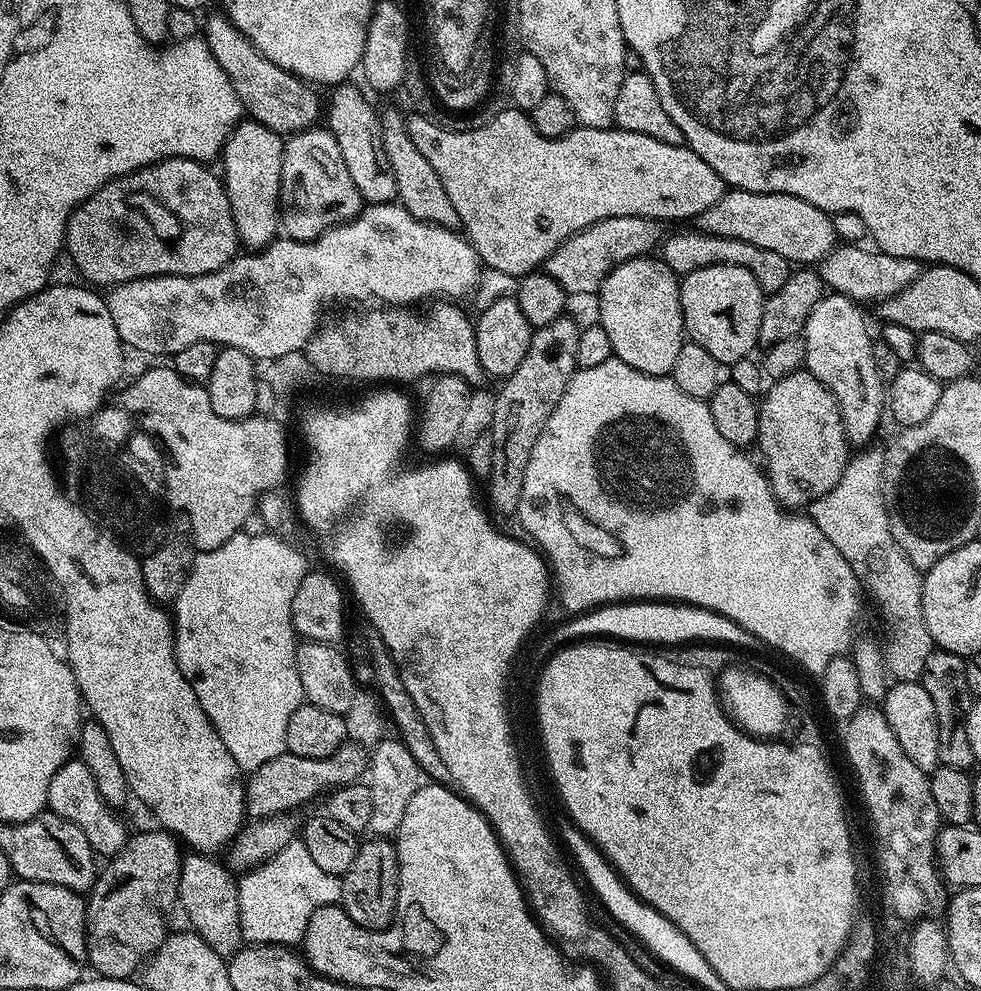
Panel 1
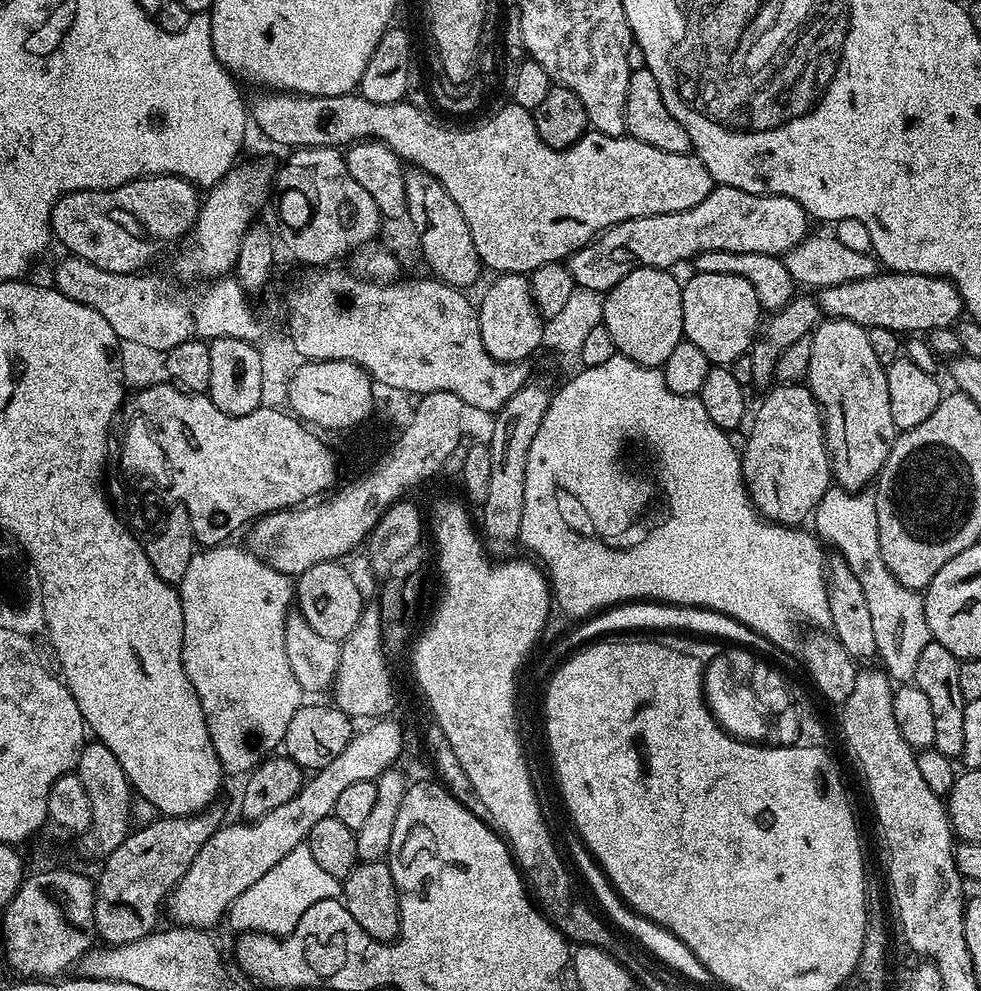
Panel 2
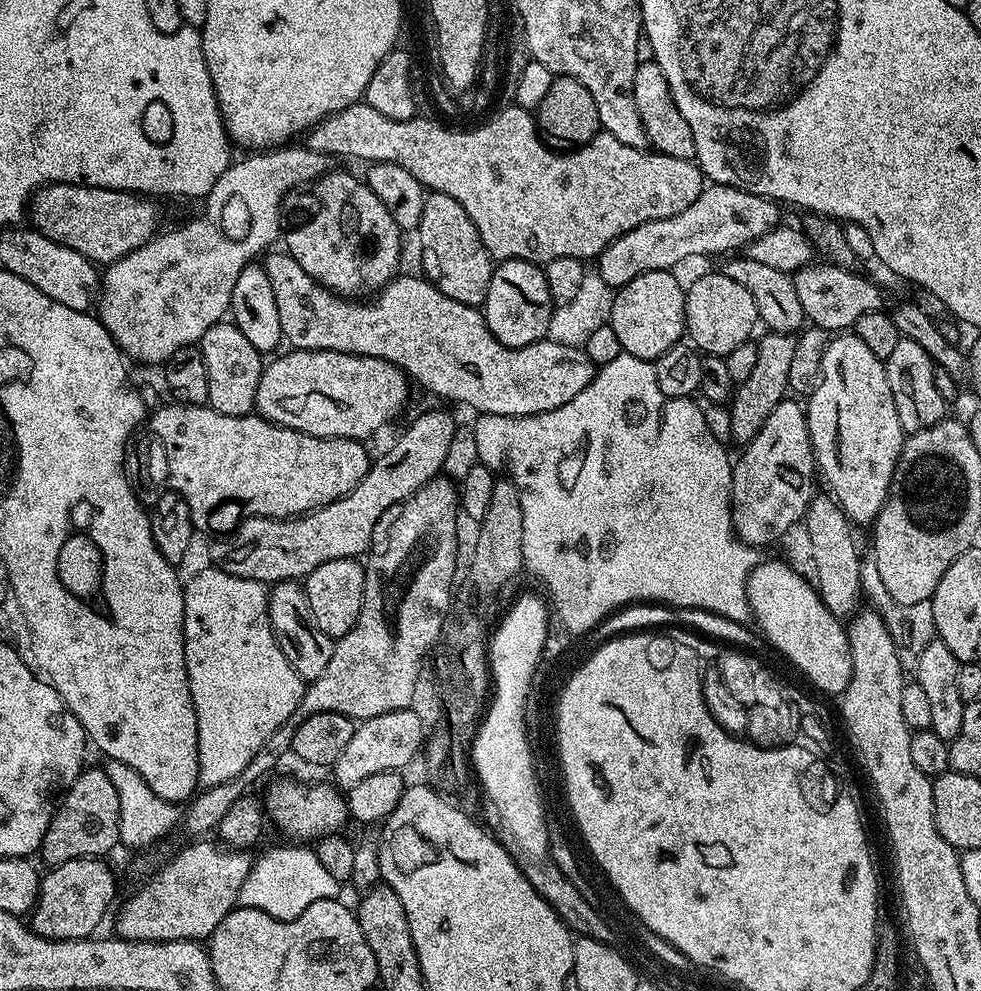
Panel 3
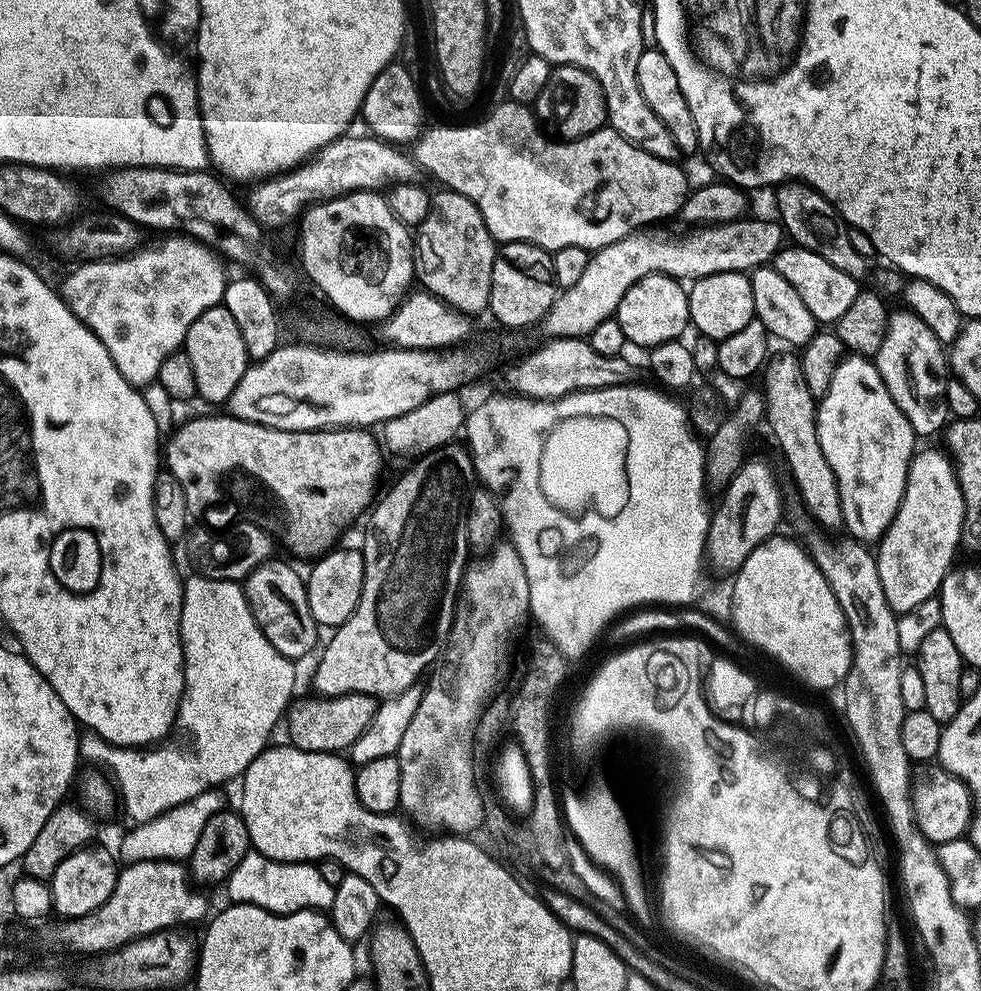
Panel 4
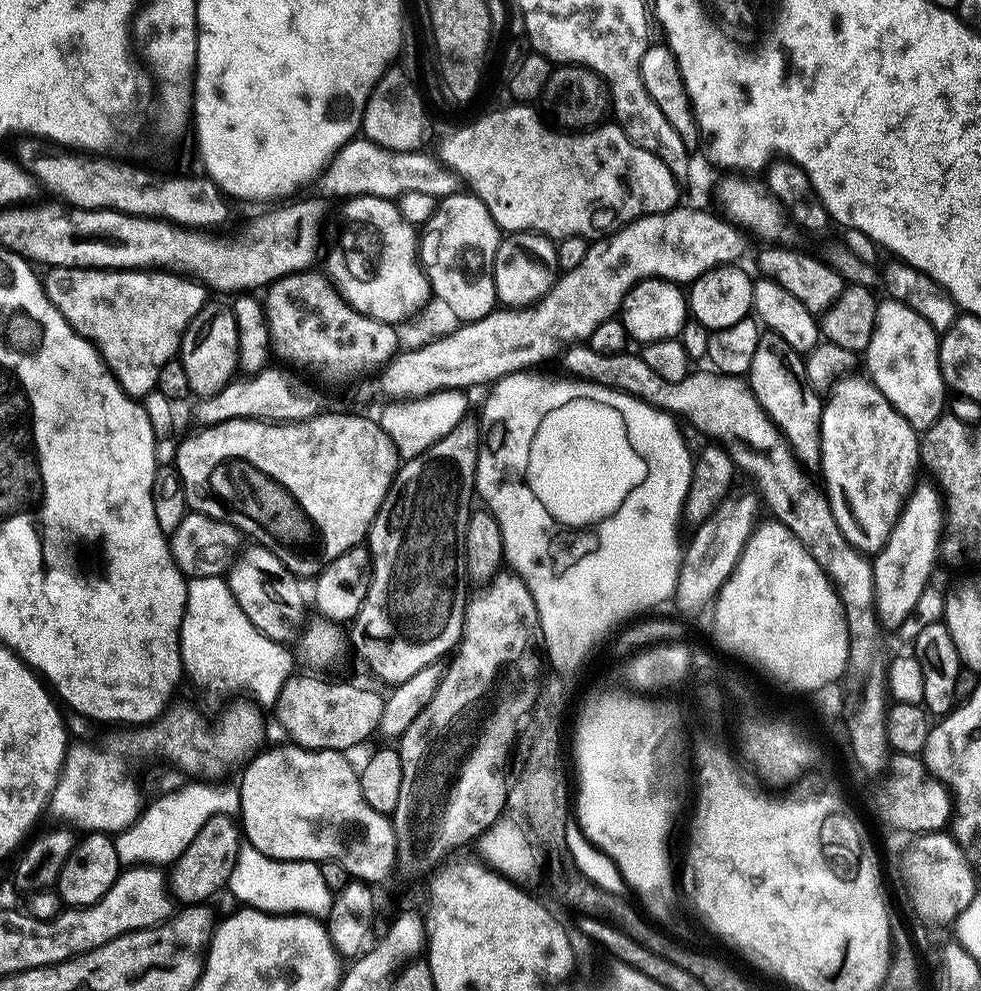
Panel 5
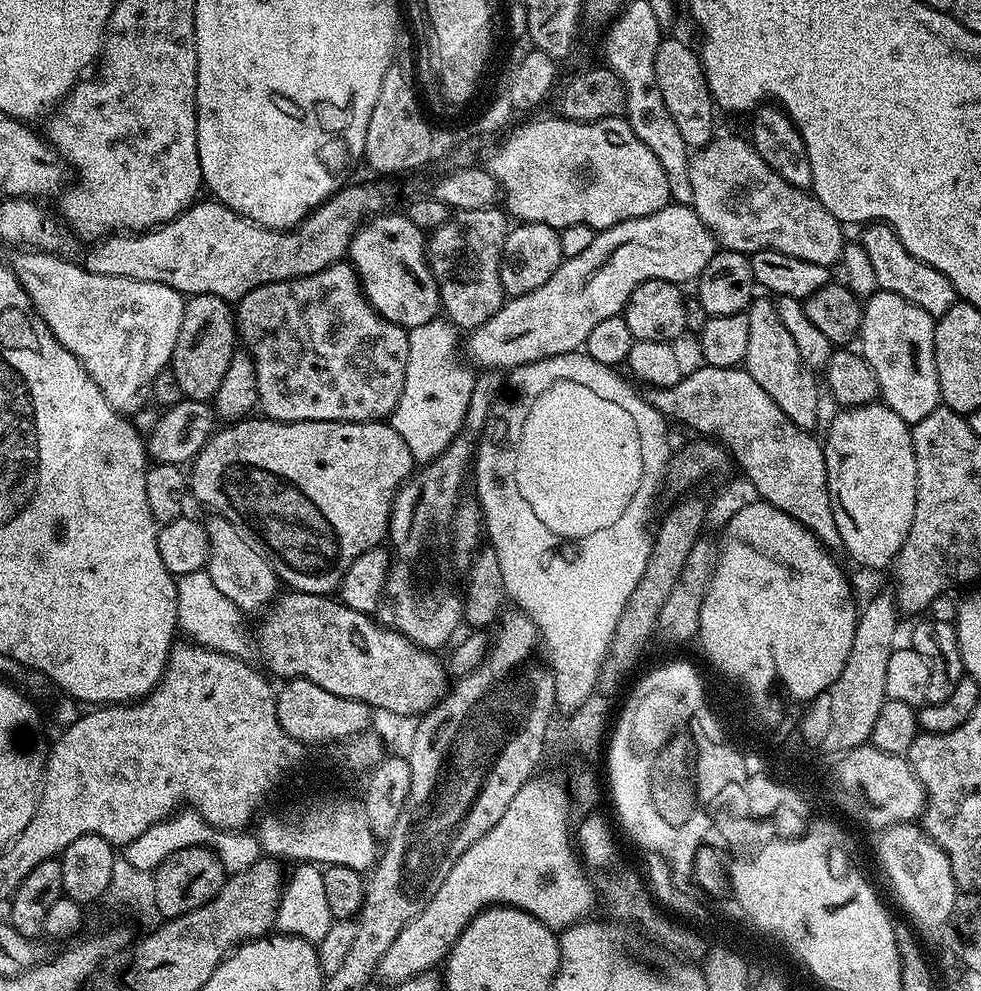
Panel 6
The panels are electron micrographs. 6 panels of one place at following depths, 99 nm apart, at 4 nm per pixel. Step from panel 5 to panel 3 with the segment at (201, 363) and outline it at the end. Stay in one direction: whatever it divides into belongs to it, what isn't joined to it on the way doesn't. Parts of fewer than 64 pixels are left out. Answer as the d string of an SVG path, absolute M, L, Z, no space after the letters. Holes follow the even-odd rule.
M221 322L212 324L206 334L202 334L199 345L202 358L206 360L206 378L210 382L208 391L207 407L213 408L218 414L230 414L231 416L246 416L255 409L255 390L259 384L262 369L262 353L254 350L250 346L250 341L246 339L246 334L238 330L234 322Z

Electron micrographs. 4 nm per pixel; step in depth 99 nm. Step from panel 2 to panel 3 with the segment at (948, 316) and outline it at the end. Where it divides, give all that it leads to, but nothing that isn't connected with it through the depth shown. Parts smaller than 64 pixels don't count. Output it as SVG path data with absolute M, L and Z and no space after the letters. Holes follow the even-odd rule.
M813 262L795 272L792 281L798 290L798 302L802 302L805 317L815 327L824 328L829 334L840 334L855 326L862 314L881 311L879 286L857 272L831 262Z

